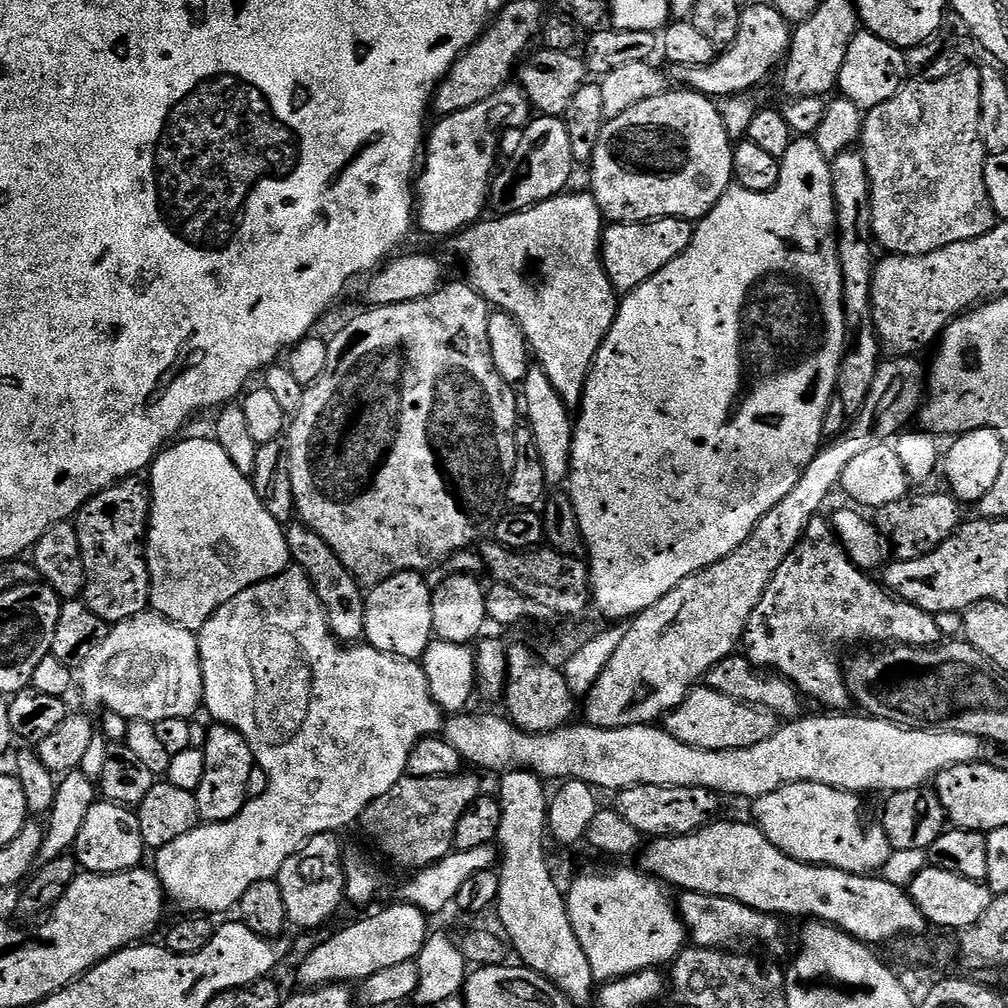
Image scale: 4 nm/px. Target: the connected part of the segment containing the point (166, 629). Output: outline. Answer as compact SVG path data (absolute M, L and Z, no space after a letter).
M151 610L134 618L126 618L109 627L106 642L95 648L90 658L86 658L86 662L80 665L78 692L79 688L86 703L100 704L99 706L124 716L129 722L134 720L155 722L162 716L183 720L195 717L195 712L201 711L204 702L200 641L197 633L186 630Z

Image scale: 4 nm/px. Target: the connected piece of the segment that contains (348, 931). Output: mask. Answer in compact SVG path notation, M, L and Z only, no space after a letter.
M395 903L373 916L364 916L361 920L346 925L341 932L334 933L325 944L318 945L301 962L300 969L296 972L297 978L304 983L301 985L309 989L318 988L322 984L353 982L352 980L363 982L378 974L378 970L415 960L430 935L429 917L412 904Z

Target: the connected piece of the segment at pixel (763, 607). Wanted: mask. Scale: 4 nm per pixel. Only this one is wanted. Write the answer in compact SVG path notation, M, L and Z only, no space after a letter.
M823 515L815 516L806 526L806 530L802 534L802 538L797 542L796 548L786 558L786 562L782 562L782 566L778 566L778 574L774 574L774 578L770 582L770 586L766 586L766 594L762 594L762 602L758 602L758 606L754 606L754 614L750 614L750 622L744 631L744 639L742 641L743 655L747 656L750 663L756 665L761 670L767 670L777 676L785 676L786 679L792 681L805 697L813 696L820 704L825 704L828 710L844 710L850 704L850 688L846 683L846 672L842 667L840 669L840 651L847 644L860 644L863 640L888 640L884 642L895 642L896 644L911 644L914 648L926 648L941 643L942 637L938 630L938 622L933 613L922 610L913 604L907 604L904 600L897 598L895 595L889 594L879 583L876 584L871 580L869 573L865 569L852 561L851 556L840 542L840 537L836 535L831 523Z

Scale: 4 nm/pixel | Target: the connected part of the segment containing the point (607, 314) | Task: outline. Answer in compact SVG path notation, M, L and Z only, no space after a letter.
M591 191L572 192L552 196L546 202L536 204L532 208L527 208L521 212L509 212L507 214L497 215L497 220L488 220L489 218L481 218L475 224L469 224L467 228L463 228L461 232L457 232L451 237L450 244L454 251L460 255L460 260L464 263L464 272L467 283L472 285L472 289L477 292L483 300L487 300L493 309L510 314L518 322L520 329L524 331L524 335L528 337L528 347L531 355L535 358L538 366L543 369L544 373L550 378L550 384L554 386L554 390L558 390L558 394L562 398L562 402L569 410L576 410L580 407L580 402L584 398L584 384L588 380L588 375L592 369L594 358L598 354L598 350L602 346L602 342L606 338L606 334L610 330L610 326L616 317L616 309L618 307L618 293L614 285L610 282L610 278L604 269L604 258L600 255L600 245L604 239L604 229L606 227L606 217L601 212L596 197Z

